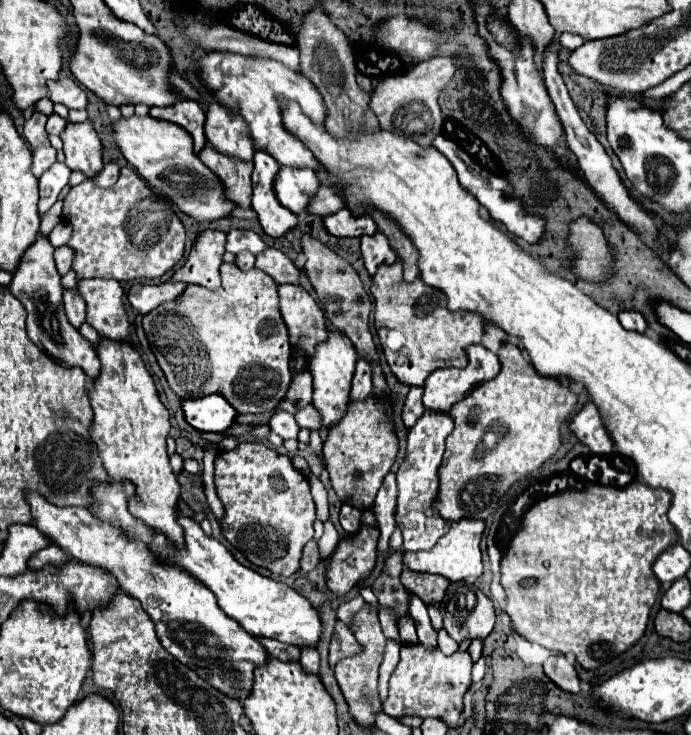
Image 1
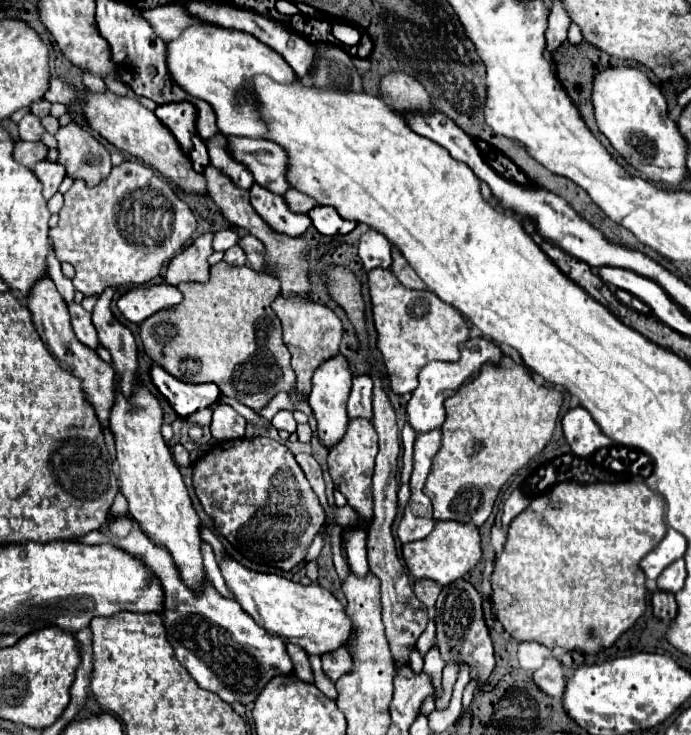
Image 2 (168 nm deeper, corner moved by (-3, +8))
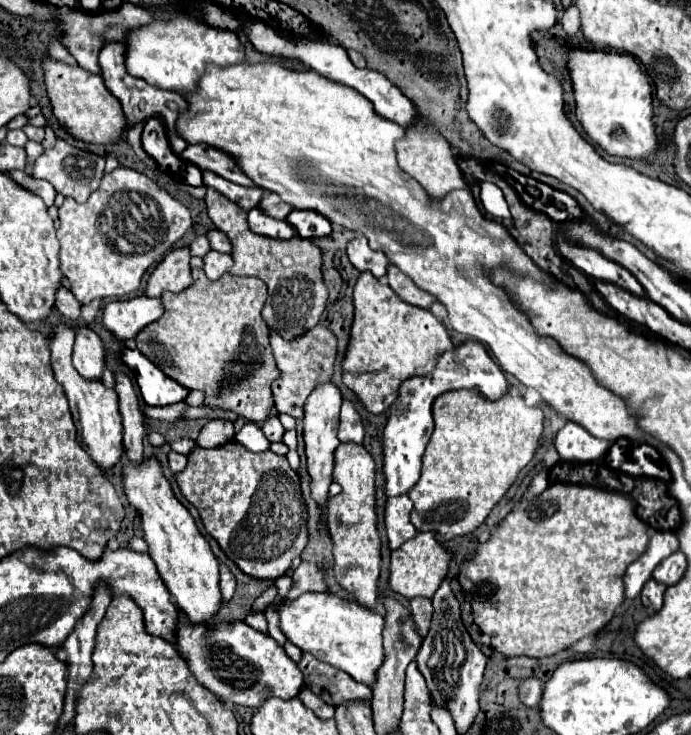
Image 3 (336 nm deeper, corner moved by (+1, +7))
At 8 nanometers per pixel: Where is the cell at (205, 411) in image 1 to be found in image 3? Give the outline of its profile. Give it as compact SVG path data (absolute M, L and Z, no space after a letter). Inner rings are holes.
M123 349L119 359L133 371L139 393L147 405L171 405L187 397L187 389L157 369L139 349Z

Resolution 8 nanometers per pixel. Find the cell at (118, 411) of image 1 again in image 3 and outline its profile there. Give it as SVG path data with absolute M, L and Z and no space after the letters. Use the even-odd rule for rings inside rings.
M125 455L121 459L123 465L123 487L125 487L125 495L129 499L129 503L141 513L141 521L143 521L143 531L145 531L145 541L149 545L149 555L155 561L161 579L165 581L169 593L173 595L177 607L187 615L187 619L193 625L205 623L211 617L217 615L219 607L221 607L221 591L219 591L219 561L215 559L215 555L211 553L211 547L207 543L207 539L199 533L193 517L189 515L189 511L175 499L169 481L163 477L161 473L161 465L155 457L143 459L141 465L125 465Z

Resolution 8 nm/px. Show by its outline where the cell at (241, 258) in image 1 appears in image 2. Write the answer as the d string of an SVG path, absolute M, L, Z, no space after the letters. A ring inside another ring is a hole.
M233 246L225 252L225 260L231 264L231 266L245 266L247 264L247 256L243 252L241 246Z

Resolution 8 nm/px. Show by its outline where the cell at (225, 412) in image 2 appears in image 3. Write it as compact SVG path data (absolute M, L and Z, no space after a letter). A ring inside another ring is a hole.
M213 419L199 431L199 437L195 441L197 441L197 445L209 449L209 447L221 447L221 445L229 443L233 439L233 435L235 435L235 429L233 429L231 421Z

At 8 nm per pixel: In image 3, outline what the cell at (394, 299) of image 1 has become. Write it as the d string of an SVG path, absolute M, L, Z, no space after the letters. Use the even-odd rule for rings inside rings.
M361 273L361 277L357 279L355 291L353 291L353 307L355 311L353 311L353 325L349 333L349 345L341 363L343 383L357 395L357 399L363 403L363 407L369 413L379 415L387 411L389 405L393 405L393 393L397 391L397 385L405 381L405 377L429 373L437 357L449 351L453 343L443 323L437 321L437 317L431 311L401 303L401 299L393 293L393 289L389 285L379 283L379 279L375 279L371 273Z

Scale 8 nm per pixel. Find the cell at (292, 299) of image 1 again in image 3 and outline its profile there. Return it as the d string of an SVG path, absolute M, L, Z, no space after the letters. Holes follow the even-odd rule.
M319 323L317 327L311 329L311 333L305 333L297 341L285 341L285 339L281 339L281 335L271 333L271 347L273 347L277 367L281 371L277 381L273 381L273 385L271 385L275 409L279 413L287 413L295 419L301 419L303 417L303 405L305 405L307 397L311 395L311 391L317 385L331 381L335 351L337 351L337 339L327 327L323 327Z

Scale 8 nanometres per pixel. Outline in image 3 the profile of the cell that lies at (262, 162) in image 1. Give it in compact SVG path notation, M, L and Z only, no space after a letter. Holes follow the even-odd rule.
M251 209L249 211L249 229L257 235L271 237L271 239L291 239L295 237L295 229L279 219L273 219L265 215L261 209Z

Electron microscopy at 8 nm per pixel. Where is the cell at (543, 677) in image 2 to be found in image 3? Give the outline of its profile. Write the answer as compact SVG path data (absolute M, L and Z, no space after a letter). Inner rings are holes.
M531 677L527 681L523 681L519 685L519 701L525 705L525 707L537 707L539 705L539 699L541 699L541 681Z

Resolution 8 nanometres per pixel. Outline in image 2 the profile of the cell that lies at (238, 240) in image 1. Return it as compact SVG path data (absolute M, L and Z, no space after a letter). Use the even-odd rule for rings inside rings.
M221 230L215 234L215 240L213 240L213 248L215 250L229 250L231 246L239 244L241 236L235 232L235 230Z

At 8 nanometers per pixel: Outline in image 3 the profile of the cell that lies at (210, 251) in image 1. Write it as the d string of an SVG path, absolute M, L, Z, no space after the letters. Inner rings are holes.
M187 247L185 249L173 249L171 253L167 253L165 259L149 275L145 295L147 297L159 297L165 291L179 293L179 291L187 289L193 281L189 259L191 259L191 253Z

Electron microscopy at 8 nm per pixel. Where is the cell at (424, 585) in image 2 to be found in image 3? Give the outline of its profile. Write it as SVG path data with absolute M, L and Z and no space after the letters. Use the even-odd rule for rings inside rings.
M417 597L417 599L411 601L411 617L413 617L413 623L415 623L421 639L425 639L425 635L429 631L431 615L433 615L433 607L431 607L431 601L429 599Z

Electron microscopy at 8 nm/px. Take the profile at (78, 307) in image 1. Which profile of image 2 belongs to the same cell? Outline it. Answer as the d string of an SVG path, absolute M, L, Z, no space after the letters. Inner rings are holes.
M71 302L67 308L69 308L69 314L71 314L71 326L73 326L77 338L85 346L89 346L89 348L95 350L97 344L99 344L99 340L97 340L97 330L93 328L93 322L89 320L91 314L81 304L75 304L75 302Z

